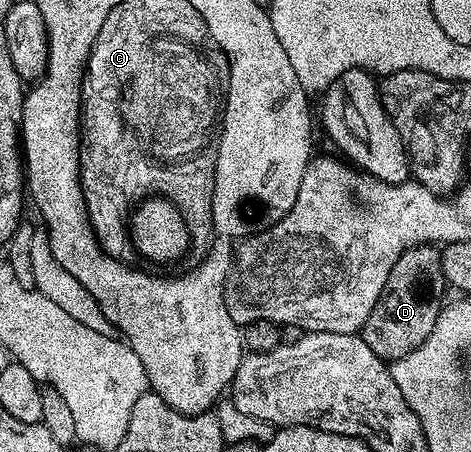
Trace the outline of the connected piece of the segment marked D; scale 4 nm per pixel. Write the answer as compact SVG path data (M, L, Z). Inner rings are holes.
M419 245L416 247L407 247L400 254L398 261L394 261L394 269L390 269L390 277L386 285L380 290L378 301L370 313L370 317L364 323L362 328L362 338L370 349L379 359L391 361L401 359L407 355L413 354L430 337L430 333L436 324L436 318L440 316L442 300L439 295L446 290L444 284L444 274L440 268L440 251L432 245Z

